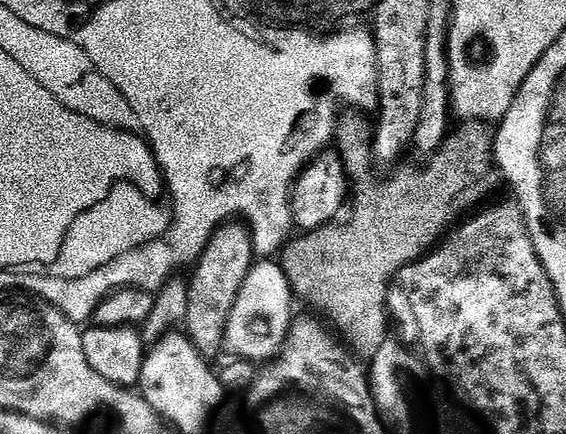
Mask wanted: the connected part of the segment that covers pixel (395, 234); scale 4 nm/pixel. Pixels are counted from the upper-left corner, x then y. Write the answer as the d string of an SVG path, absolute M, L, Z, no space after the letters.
M348 112L344 119L334 126L335 149L338 151L344 170L348 173L349 183L354 184L354 193L350 198L352 215L344 227L329 224L321 230L301 233L285 245L278 261L286 272L293 295L300 298L335 333L353 355L370 360L389 341L388 334L388 285L395 283L400 271L431 254L442 239L459 223L467 219L477 208L489 201L488 197L496 190L497 170L460 170L460 162L484 162L494 158L494 134L487 125L466 124L462 130L445 141L444 145L427 159L421 170L408 166L405 170L396 168L385 182L376 182L372 139L374 126L367 122L360 112Z

